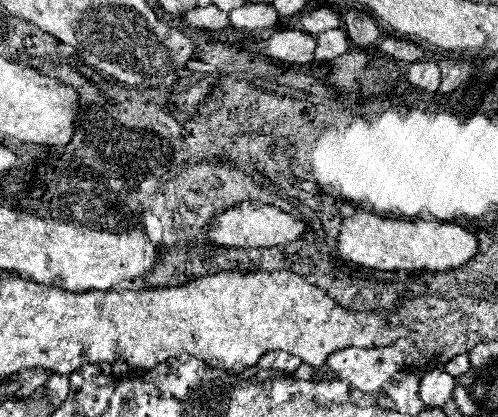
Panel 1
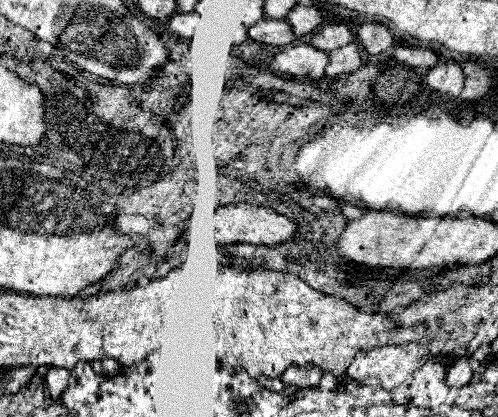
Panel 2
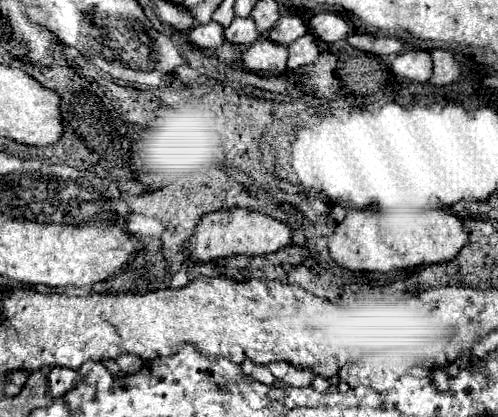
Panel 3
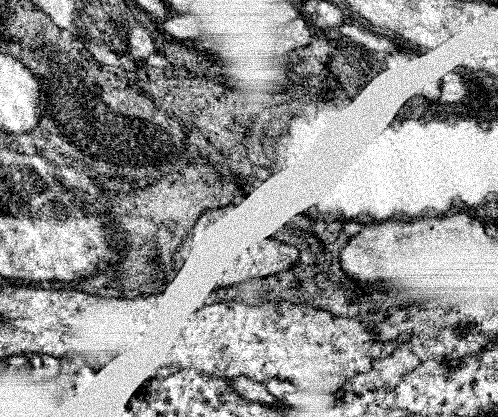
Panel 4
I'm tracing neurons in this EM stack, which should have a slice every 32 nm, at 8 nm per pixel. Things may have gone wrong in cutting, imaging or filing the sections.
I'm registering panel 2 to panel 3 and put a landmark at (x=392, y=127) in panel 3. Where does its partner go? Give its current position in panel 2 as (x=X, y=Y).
(x=417, y=140)

